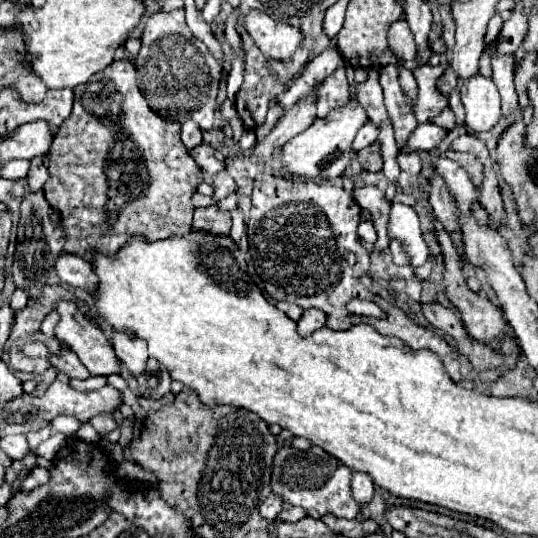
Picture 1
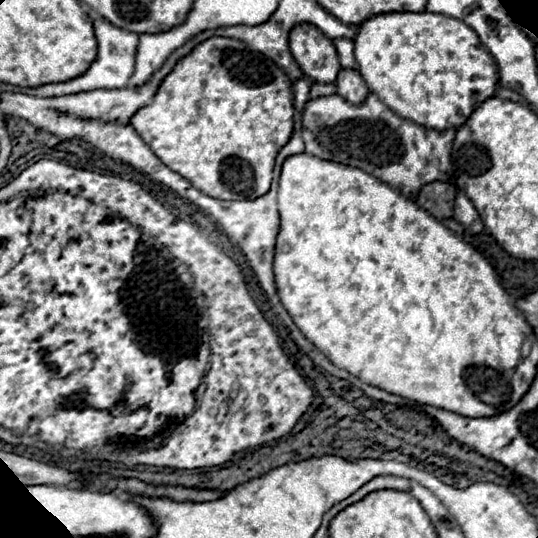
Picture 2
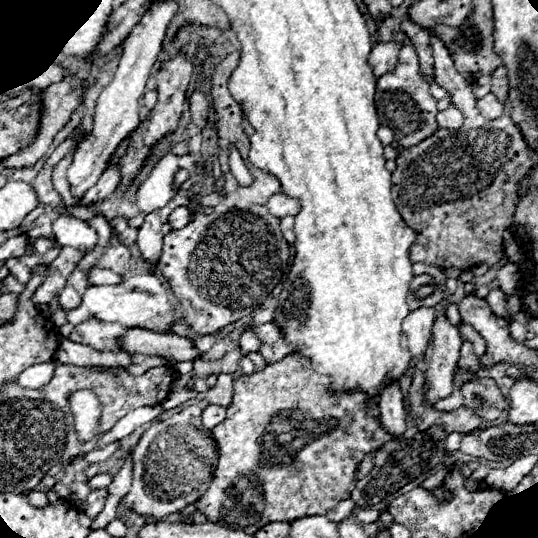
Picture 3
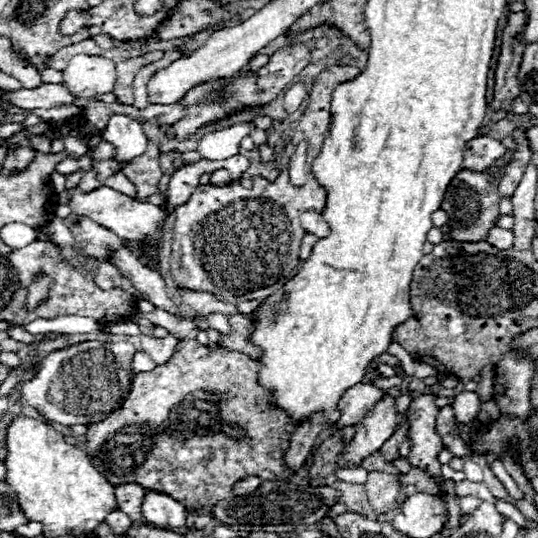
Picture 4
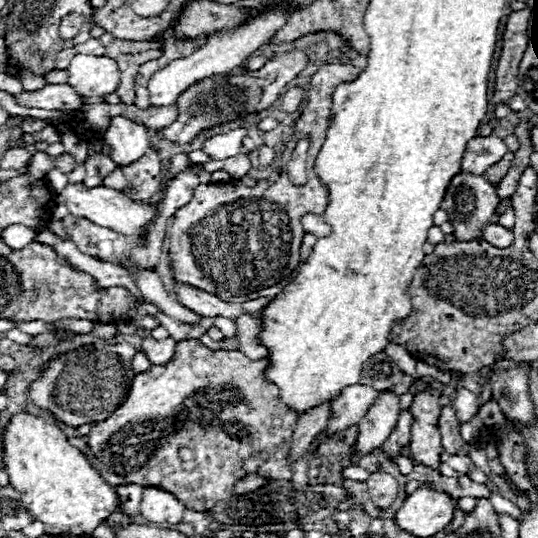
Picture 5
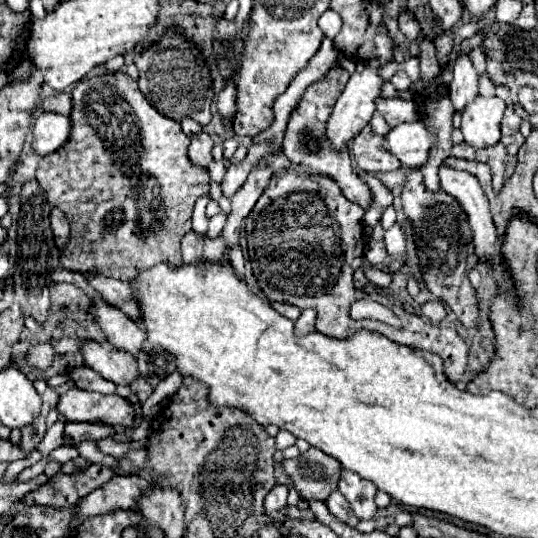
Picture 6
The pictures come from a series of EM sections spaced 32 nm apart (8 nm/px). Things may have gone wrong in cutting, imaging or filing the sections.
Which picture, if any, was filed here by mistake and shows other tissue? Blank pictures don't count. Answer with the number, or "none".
2

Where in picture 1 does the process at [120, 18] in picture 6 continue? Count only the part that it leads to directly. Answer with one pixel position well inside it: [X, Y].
[75, 37]

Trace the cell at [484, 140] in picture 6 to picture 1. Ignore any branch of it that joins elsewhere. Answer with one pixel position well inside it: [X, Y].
[483, 105]

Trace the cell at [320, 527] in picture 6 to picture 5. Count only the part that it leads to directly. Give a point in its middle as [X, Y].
[467, 294]

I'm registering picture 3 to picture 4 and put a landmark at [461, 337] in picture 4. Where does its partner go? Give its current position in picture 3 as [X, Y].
[467, 223]

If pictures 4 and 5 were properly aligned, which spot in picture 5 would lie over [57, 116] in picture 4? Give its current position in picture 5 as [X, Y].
[57, 117]

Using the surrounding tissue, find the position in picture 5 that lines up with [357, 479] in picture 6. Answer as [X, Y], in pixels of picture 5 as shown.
[467, 157]

